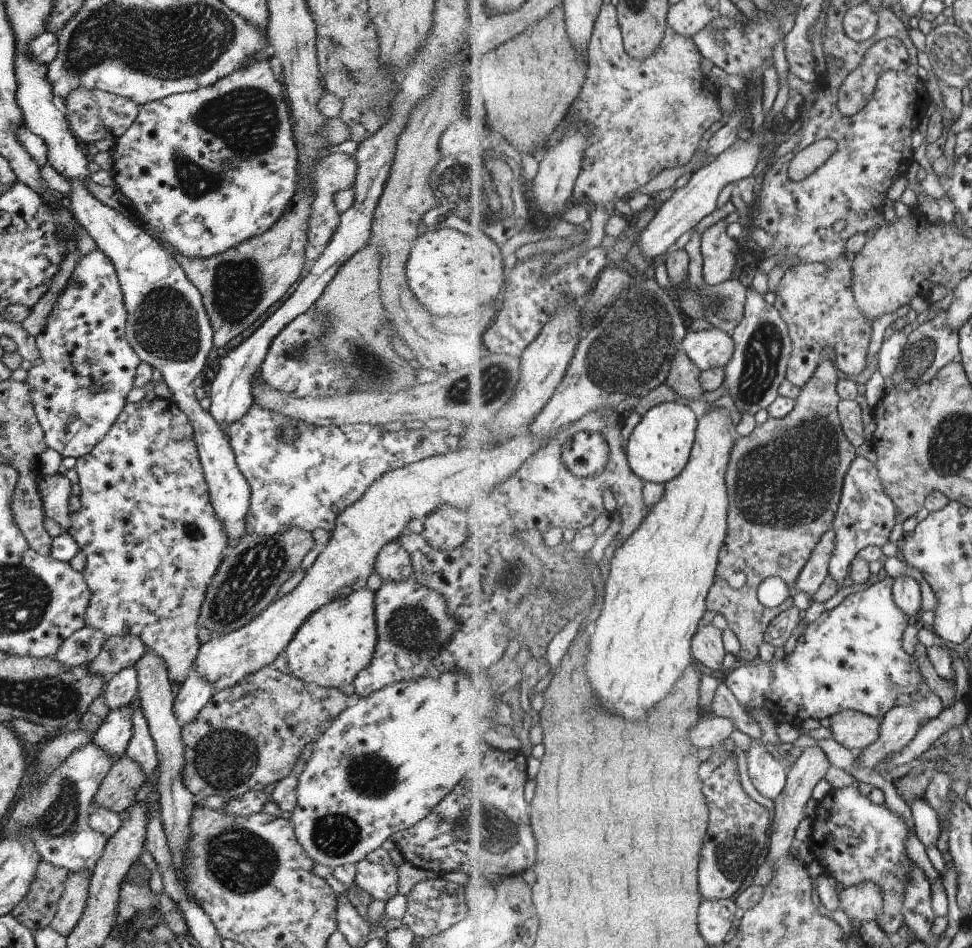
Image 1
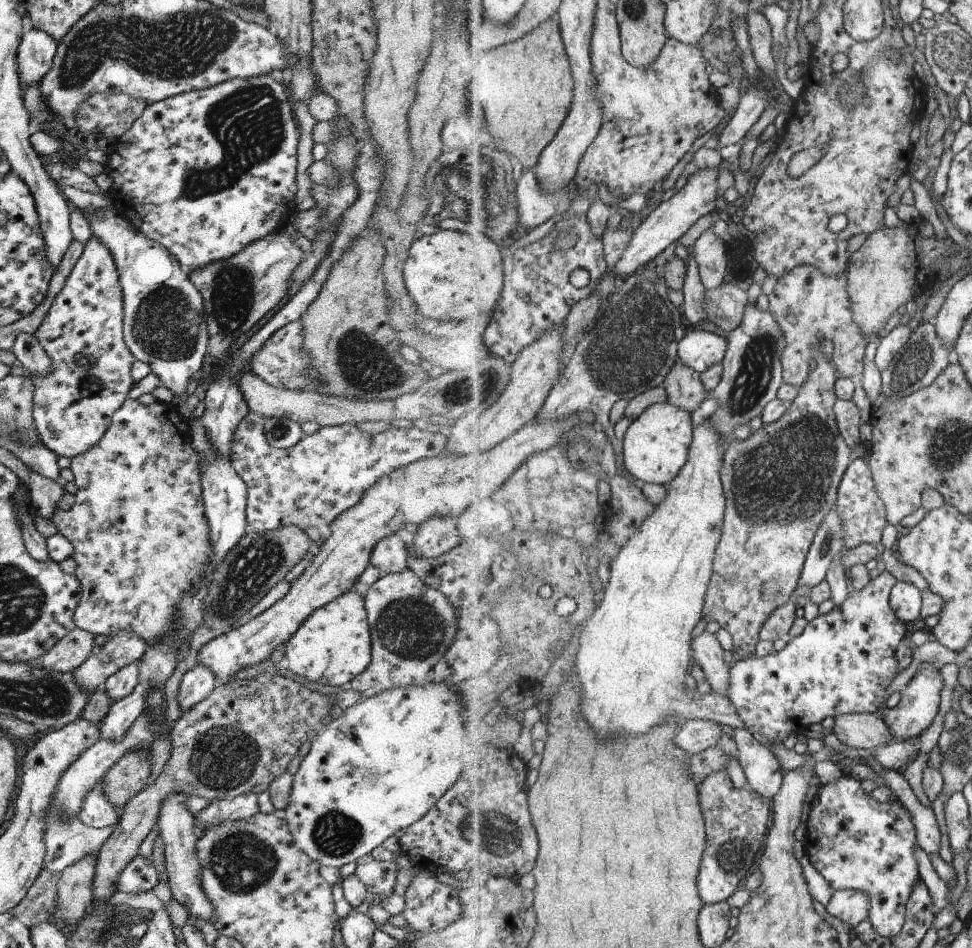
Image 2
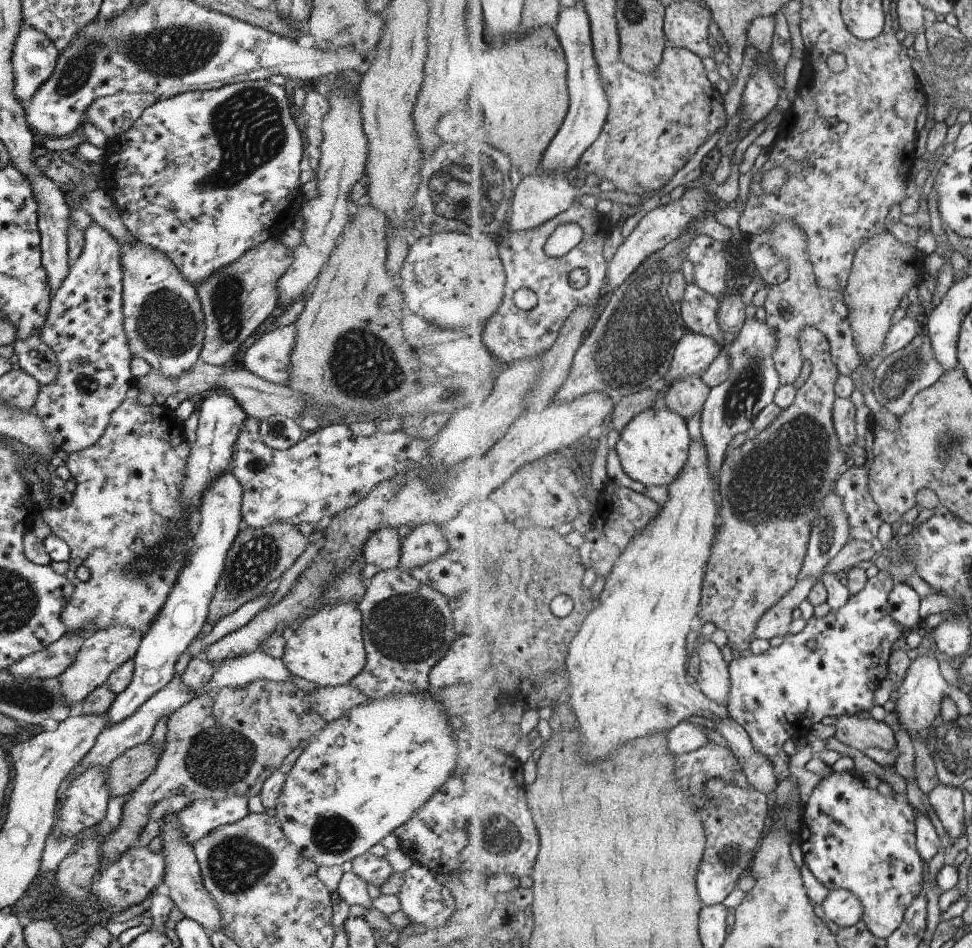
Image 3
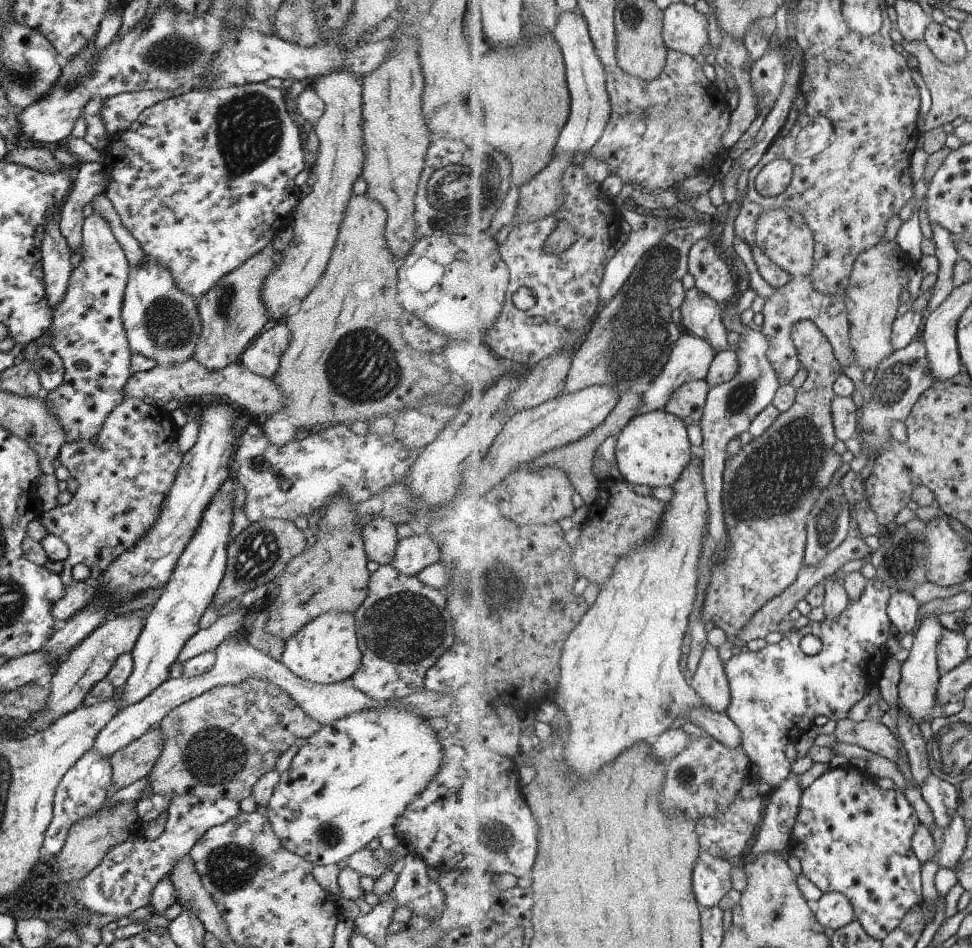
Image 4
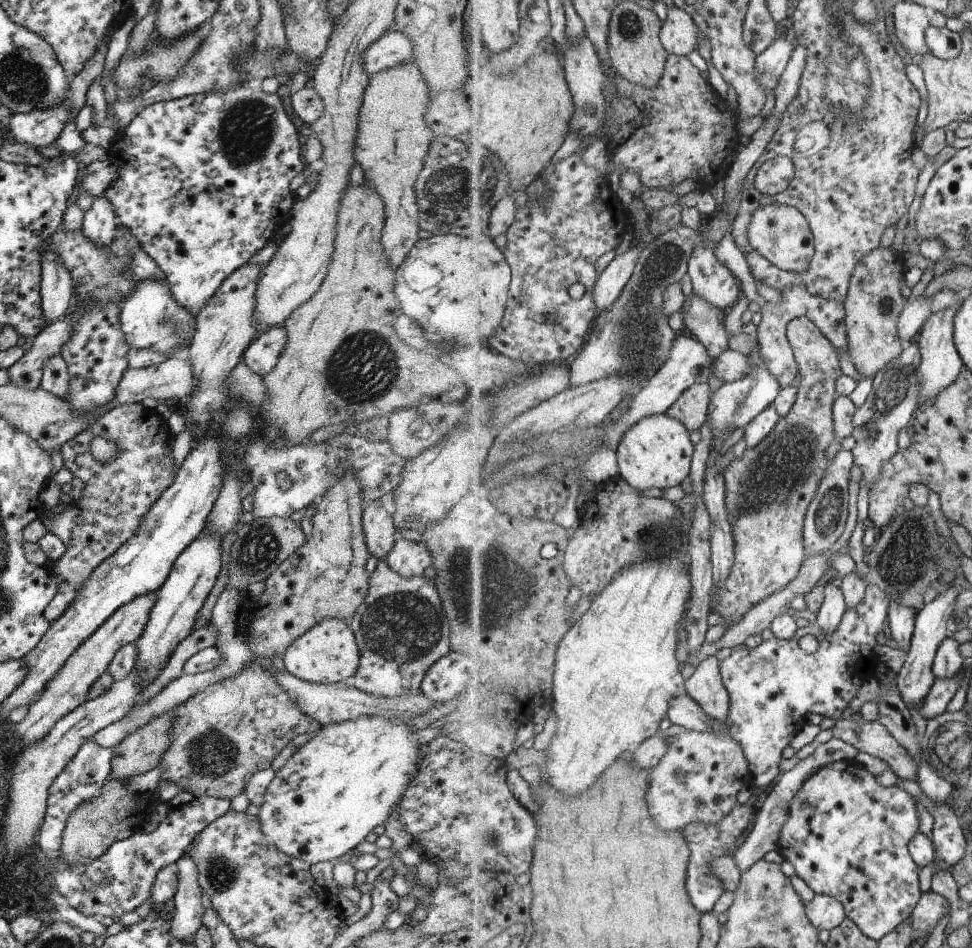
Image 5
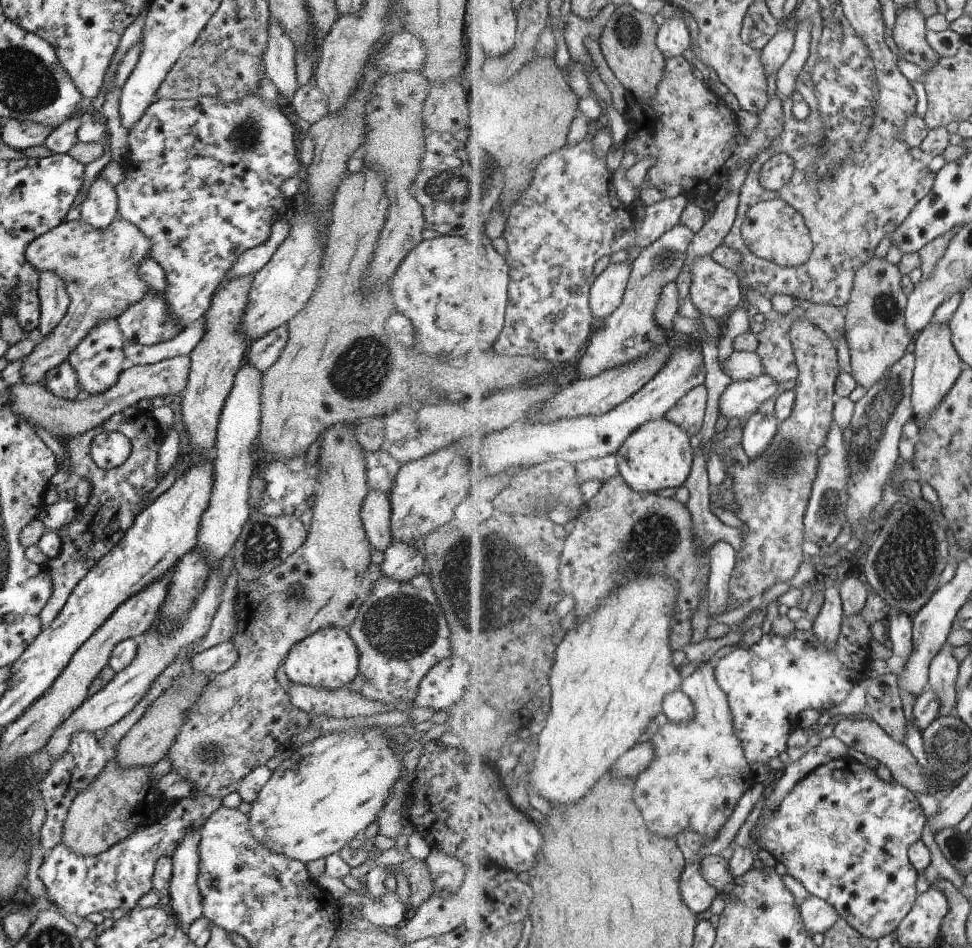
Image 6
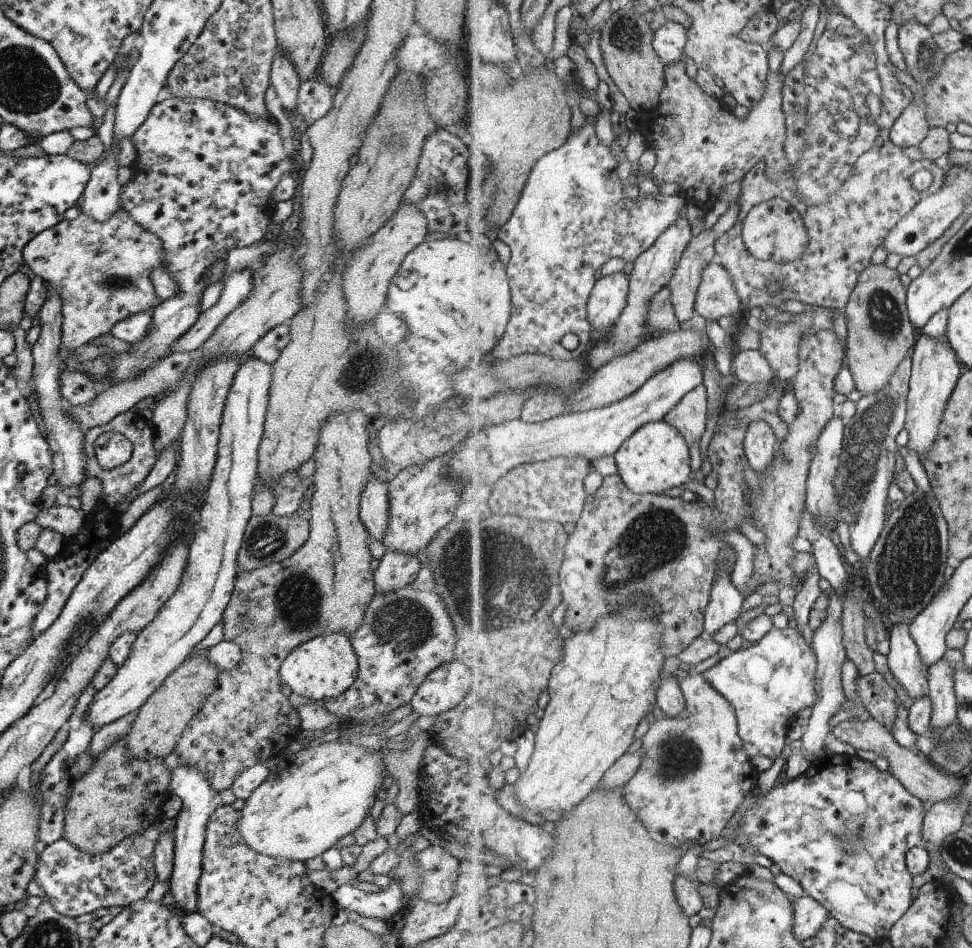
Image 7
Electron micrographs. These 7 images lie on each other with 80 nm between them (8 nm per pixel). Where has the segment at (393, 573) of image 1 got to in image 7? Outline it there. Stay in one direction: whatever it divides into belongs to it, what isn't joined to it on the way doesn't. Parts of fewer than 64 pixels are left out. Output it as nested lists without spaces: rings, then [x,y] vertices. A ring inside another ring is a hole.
[[[370,474],[358,502],[358,517],[368,532],[380,542],[388,521],[388,487]]]

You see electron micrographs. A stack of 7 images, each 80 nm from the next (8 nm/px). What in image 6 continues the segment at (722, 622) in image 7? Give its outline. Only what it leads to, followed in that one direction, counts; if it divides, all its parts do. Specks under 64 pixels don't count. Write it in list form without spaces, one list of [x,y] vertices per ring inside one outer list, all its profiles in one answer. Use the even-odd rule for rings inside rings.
[[[726,540],[716,542],[710,550],[709,590],[710,617],[729,611],[731,579],[735,570],[735,547]]]

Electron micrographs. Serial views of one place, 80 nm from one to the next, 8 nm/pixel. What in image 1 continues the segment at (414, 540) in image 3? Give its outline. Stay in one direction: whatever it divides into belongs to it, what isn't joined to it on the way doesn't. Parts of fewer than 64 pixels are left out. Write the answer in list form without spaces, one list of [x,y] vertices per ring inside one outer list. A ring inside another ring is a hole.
[[[443,505],[423,520],[420,535],[434,549],[452,549],[466,540],[465,512],[457,507]]]

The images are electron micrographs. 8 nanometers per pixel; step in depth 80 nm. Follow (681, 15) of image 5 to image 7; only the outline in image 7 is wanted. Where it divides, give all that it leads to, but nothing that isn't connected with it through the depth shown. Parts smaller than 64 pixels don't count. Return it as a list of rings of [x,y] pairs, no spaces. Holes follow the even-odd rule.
[[[665,21],[654,34],[655,52],[664,65],[675,64],[685,52],[687,46],[687,28],[677,22]]]

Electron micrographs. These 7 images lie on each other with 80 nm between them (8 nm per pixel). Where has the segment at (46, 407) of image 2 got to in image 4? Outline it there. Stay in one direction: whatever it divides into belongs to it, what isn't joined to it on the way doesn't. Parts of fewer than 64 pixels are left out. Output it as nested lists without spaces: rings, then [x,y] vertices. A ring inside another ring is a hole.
[[[92,212],[87,218],[84,218],[82,226],[81,226],[81,242],[82,246],[80,247],[80,253],[83,254],[83,260],[80,260],[75,266],[72,268],[72,272],[69,276],[69,286],[67,286],[67,290],[65,290],[65,294],[63,294],[63,300],[55,306],[52,310],[51,314],[51,324],[49,324],[49,328],[46,332],[51,332],[51,344],[50,348],[59,356],[59,359],[62,361],[64,374],[63,380],[59,386],[53,390],[53,392],[42,392],[41,397],[43,400],[47,402],[47,408],[49,408],[49,412],[53,418],[57,418],[57,424],[59,424],[60,428],[63,428],[63,432],[65,432],[65,438],[67,438],[66,442],[79,442],[79,440],[89,440],[92,441],[96,438],[95,434],[99,432],[99,428],[101,428],[101,424],[103,424],[103,420],[105,420],[105,416],[118,406],[123,400],[123,384],[125,384],[125,380],[129,378],[129,358],[130,351],[128,348],[128,343],[125,337],[125,332],[122,328],[122,322],[120,318],[120,309],[122,306],[124,289],[127,284],[127,278],[129,274],[128,263],[126,262],[123,252],[115,240],[115,236],[111,233],[111,228],[109,228],[109,222],[103,216],[99,216],[99,214],[95,214]]]

